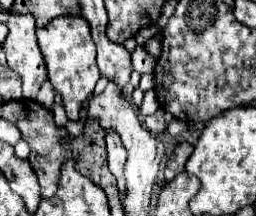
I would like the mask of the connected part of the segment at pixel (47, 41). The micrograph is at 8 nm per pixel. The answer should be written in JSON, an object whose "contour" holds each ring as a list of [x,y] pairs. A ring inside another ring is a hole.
{"contour":[[[59,16],[51,20],[47,28],[37,30],[37,40],[47,64],[49,82],[53,84],[53,90],[61,94],[67,118],[77,120],[81,104],[87,100],[87,96],[91,96],[97,80],[101,78],[95,60],[95,44],[91,40],[89,22],[81,16]]]}

